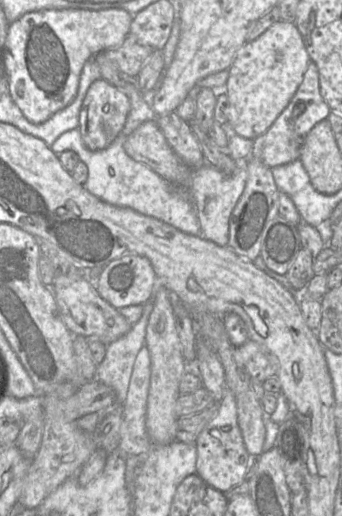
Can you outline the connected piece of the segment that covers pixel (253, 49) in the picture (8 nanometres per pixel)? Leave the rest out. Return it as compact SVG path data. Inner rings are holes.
M279 21L253 41L246 42L229 67L225 84L229 99L229 124L235 133L254 140L287 107L310 62L303 38L294 22Z

